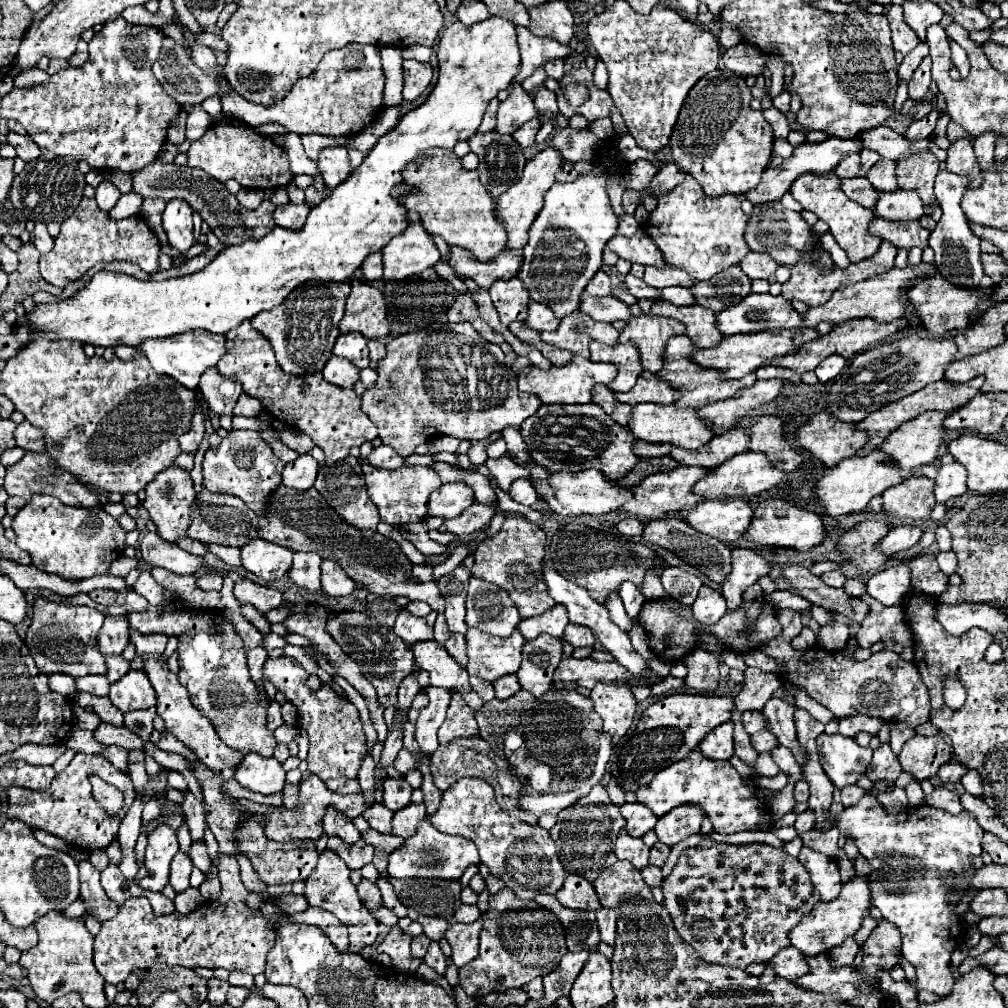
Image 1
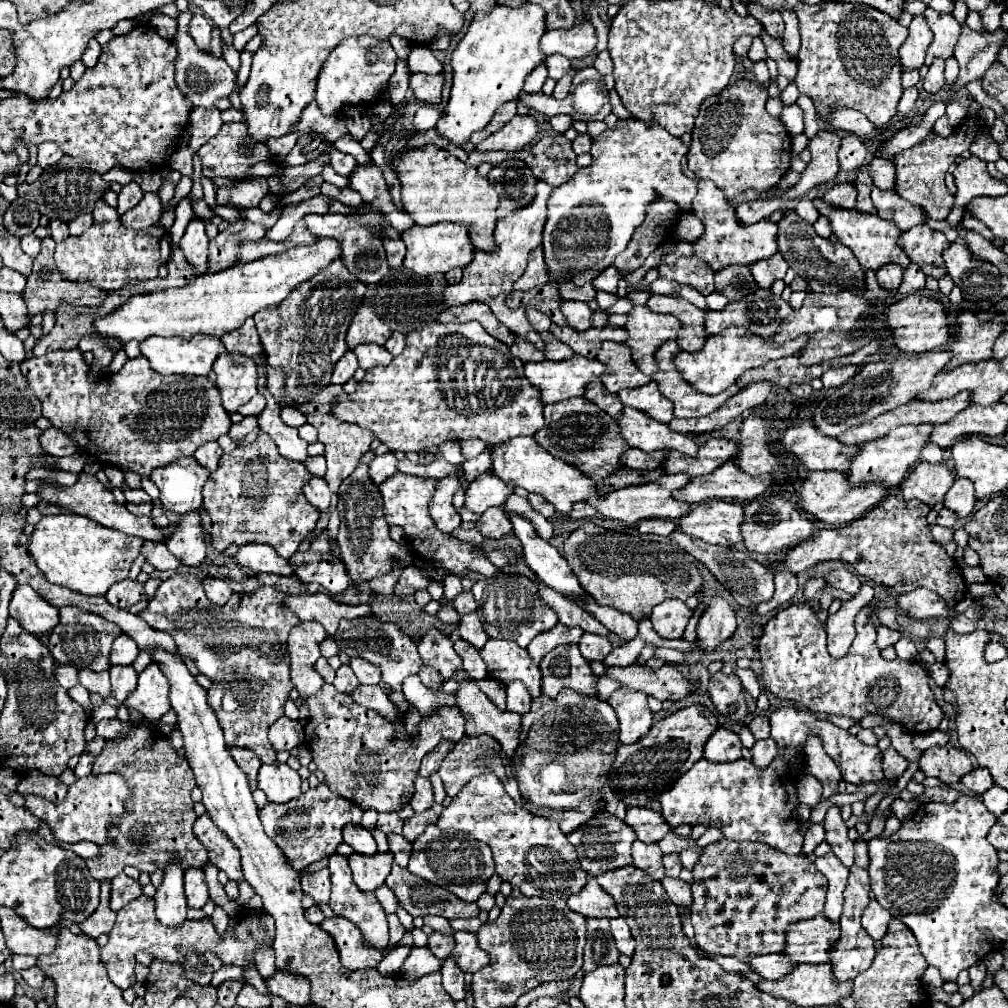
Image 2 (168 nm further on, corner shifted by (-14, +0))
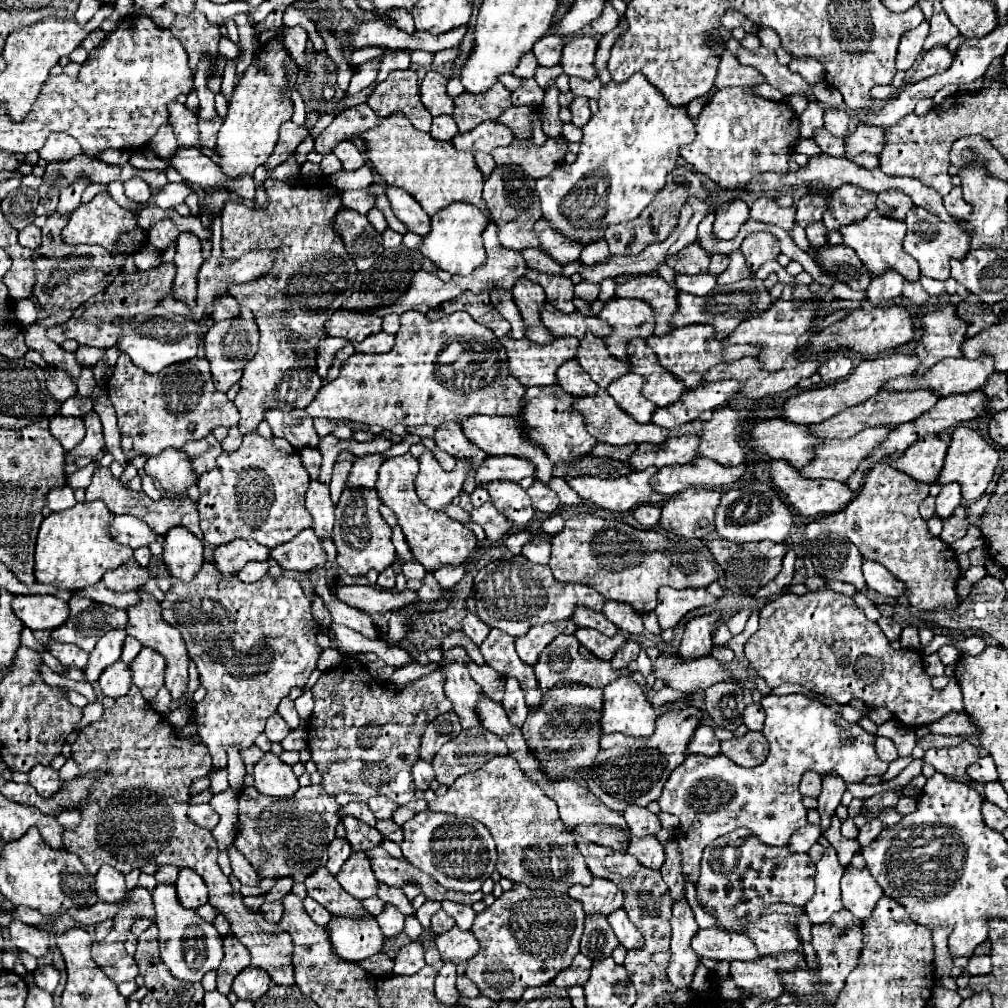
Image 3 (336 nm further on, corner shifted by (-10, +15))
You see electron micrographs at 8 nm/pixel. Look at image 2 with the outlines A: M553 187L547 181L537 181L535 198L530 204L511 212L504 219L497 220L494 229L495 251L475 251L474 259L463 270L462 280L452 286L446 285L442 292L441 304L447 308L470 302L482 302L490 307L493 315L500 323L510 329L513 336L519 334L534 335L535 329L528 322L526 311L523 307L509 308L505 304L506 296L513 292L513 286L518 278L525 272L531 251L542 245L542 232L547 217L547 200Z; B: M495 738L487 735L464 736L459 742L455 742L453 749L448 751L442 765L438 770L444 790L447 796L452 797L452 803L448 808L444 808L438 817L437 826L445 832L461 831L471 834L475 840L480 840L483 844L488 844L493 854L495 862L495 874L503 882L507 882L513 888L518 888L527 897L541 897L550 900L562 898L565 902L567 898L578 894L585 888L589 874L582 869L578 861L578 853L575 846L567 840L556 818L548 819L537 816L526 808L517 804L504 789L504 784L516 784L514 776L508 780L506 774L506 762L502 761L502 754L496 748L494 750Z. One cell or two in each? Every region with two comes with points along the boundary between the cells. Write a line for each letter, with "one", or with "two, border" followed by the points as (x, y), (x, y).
A: one
B: two, border (502, 782), (491, 771), (485, 771), (471, 778), (453, 797)

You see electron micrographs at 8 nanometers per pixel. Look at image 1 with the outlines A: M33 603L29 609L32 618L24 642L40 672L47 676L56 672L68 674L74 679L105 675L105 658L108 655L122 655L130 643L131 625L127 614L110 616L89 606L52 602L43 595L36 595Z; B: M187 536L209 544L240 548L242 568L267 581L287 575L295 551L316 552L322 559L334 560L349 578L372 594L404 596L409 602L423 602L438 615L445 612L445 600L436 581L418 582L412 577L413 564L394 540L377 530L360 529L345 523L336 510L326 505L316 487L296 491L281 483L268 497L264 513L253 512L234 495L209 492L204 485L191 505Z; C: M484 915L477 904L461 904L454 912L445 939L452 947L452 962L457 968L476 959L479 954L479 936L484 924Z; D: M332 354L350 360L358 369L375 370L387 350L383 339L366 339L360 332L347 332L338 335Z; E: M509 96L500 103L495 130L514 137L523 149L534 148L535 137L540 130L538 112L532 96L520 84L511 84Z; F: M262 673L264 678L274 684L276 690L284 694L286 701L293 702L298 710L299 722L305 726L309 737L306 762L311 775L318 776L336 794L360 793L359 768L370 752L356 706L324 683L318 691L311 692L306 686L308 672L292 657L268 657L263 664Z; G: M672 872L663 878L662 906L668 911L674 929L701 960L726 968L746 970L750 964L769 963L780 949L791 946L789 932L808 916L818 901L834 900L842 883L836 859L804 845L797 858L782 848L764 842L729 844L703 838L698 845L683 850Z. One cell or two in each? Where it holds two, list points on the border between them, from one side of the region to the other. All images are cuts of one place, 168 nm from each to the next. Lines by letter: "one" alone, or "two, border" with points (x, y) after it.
A: two, border (106, 615), (96, 634), (96, 646), (106, 656)
B: two, border (240, 548), (251, 539), (259, 537), (295, 550)
C: two, border (482, 914), (470, 922), (455, 921), (451, 923)
D: two, border (367, 339), (368, 353), (369, 367)
E: two, border (537, 117), (526, 120), (510, 134)
F: one
G: two, border (797, 857), (807, 871), (808, 878), (818, 893), (820, 900)

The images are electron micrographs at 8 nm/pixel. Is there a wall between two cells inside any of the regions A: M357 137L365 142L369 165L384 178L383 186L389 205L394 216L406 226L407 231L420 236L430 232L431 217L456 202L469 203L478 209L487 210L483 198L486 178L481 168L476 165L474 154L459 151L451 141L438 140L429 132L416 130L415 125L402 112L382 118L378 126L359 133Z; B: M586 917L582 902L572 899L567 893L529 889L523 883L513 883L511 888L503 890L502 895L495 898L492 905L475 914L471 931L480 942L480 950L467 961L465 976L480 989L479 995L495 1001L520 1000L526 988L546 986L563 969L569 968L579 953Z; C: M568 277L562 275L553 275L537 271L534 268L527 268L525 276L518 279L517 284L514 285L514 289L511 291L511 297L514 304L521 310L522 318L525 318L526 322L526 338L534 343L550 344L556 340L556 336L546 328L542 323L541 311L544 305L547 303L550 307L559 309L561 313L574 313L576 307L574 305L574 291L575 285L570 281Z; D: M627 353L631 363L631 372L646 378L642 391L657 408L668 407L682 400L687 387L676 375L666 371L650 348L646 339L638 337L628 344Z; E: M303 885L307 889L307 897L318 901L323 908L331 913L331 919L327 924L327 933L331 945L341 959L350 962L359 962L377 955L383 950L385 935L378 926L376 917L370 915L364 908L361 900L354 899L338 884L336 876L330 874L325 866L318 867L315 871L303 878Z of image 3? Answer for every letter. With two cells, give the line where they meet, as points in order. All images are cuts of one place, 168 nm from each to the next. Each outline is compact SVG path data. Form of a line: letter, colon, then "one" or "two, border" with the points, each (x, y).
A: two, border (384, 182), (403, 188), (430, 217)
B: one
C: two, border (525, 277), (533, 280), (543, 289), (543, 299), (546, 302)
D: one
E: two, border (369, 914), (364, 916), (331, 916)

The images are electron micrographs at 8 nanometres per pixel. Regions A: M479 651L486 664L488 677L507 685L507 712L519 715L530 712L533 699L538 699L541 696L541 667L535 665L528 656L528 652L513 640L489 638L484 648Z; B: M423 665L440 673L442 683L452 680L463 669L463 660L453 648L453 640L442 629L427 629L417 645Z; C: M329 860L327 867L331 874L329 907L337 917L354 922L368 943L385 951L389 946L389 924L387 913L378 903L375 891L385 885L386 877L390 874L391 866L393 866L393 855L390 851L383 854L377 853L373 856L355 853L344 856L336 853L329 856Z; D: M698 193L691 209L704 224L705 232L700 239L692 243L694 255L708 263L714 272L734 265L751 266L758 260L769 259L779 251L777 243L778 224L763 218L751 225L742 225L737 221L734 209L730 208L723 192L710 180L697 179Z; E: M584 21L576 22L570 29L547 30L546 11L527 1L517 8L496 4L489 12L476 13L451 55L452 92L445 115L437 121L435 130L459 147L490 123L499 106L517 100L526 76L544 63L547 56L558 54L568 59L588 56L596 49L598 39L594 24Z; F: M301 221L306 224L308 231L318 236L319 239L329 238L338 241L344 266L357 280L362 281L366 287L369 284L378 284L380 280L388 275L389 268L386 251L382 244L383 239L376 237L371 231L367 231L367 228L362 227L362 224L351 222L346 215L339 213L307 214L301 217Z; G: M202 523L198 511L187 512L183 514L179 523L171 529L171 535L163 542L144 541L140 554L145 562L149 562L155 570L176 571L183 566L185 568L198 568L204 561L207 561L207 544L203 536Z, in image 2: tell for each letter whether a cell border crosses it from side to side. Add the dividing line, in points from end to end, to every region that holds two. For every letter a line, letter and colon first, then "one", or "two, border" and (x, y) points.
A: two, border (507, 685), (514, 680), (518, 680), (526, 688), (532, 699)
B: one
C: two, border (347, 856), (352, 881), (363, 891), (374, 893)
D: one
E: two, border (547, 31), (540, 37), (538, 43), (539, 49), (546, 56)
F: one
G: two, border (165, 542), (167, 549), (182, 565)

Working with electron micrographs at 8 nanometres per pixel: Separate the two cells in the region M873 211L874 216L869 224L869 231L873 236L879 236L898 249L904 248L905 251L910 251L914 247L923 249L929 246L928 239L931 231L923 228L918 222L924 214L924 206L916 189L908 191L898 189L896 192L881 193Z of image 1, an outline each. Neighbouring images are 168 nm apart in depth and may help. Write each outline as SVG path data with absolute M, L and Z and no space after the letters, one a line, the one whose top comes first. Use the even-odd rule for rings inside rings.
M898 189L896 192L881 193L873 211L880 219L911 221L923 216L924 206L916 189Z
M875 215L869 224L869 231L873 236L879 236L898 249L904 248L905 251L914 247L923 249L929 246L928 239L931 233L923 228L918 220L886 220Z

